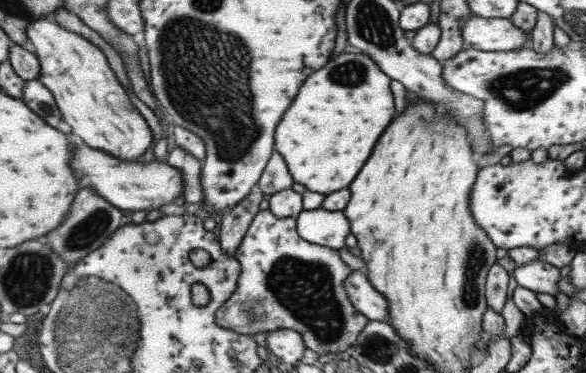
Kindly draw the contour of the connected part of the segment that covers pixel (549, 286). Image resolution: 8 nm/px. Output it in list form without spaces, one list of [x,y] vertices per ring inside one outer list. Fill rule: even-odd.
[[[540,259],[514,268],[514,281],[516,284],[531,292],[542,295],[555,296],[558,293],[560,280],[559,268],[542,262]]]

